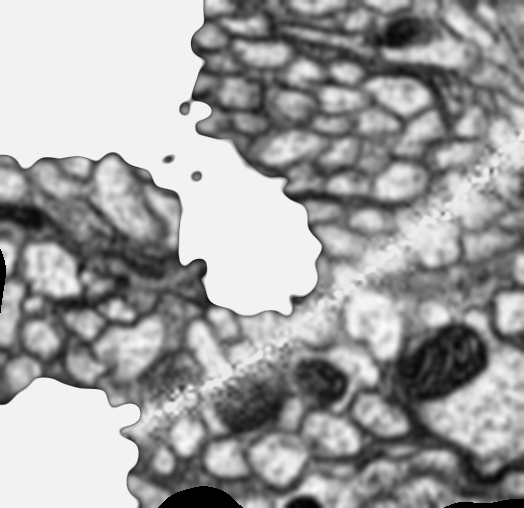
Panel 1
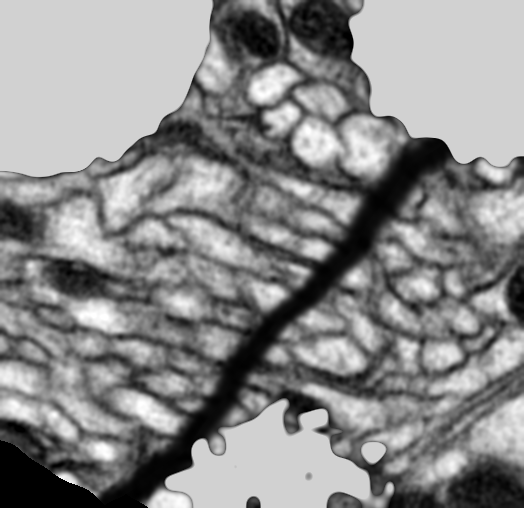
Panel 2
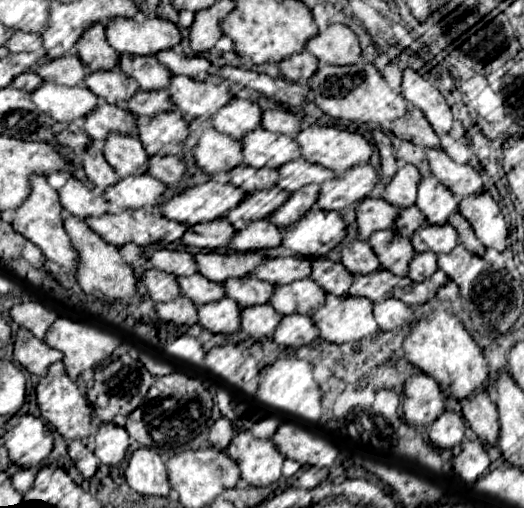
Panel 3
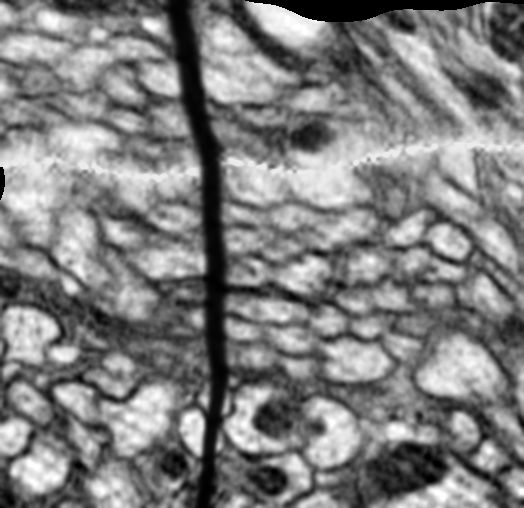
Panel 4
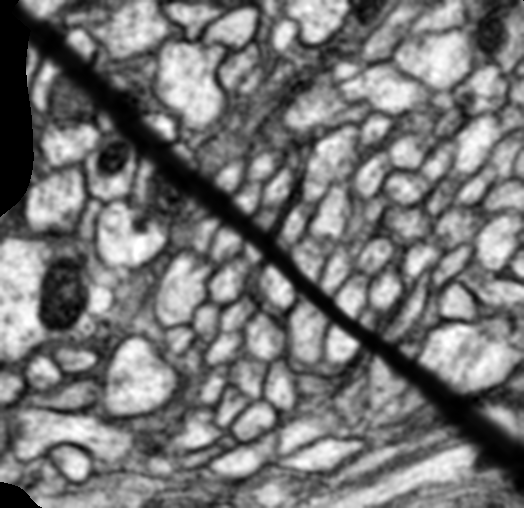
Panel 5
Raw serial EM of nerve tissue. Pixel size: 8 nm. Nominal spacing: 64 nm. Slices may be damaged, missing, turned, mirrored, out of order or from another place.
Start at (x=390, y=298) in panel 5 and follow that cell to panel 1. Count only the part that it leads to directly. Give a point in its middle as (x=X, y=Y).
(x=305, y=74)

